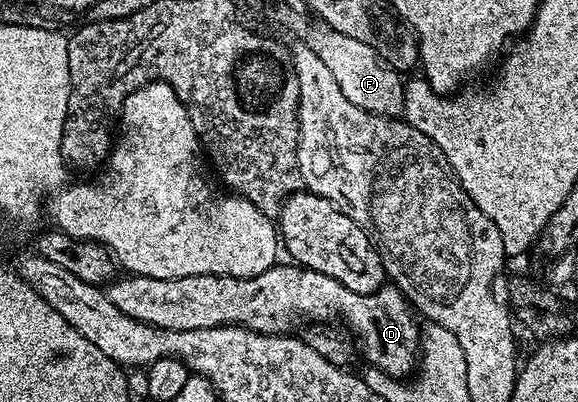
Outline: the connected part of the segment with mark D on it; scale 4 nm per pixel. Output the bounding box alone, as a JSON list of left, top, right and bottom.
[106,263,422,379]

